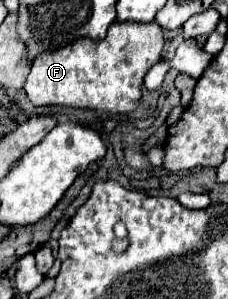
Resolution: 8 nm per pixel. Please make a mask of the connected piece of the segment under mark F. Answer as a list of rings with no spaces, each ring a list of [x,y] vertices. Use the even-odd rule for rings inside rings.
[[[114,21],[108,29],[108,35],[102,41],[80,37],[78,41],[62,49],[40,53],[24,83],[24,91],[36,107],[66,105],[130,113],[140,103],[144,75],[152,65],[160,61],[162,49],[164,35],[162,27],[156,21]]]

